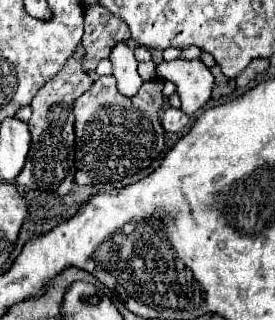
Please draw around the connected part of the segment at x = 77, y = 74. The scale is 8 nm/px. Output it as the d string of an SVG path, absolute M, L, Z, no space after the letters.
M82 43L76 47L76 53L66 61L66 65L54 75L50 83L46 83L32 99L32 117L28 121L28 129L32 133L32 145L26 159L26 165L22 173L16 177L18 185L68 195L74 183L74 149L76 149L76 137L74 137L74 101L92 87L94 75L86 73L82 67L82 55L84 47Z

